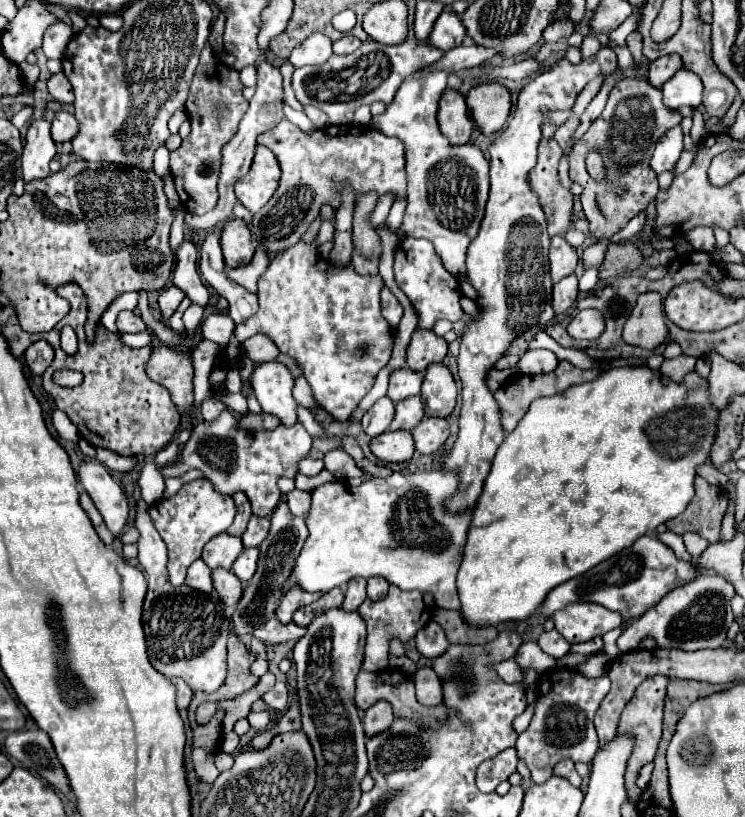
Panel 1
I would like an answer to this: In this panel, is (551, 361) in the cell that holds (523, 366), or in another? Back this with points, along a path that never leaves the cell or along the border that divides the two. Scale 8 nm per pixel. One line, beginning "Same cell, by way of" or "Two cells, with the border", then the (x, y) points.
Same cell, by way of (532, 358)

